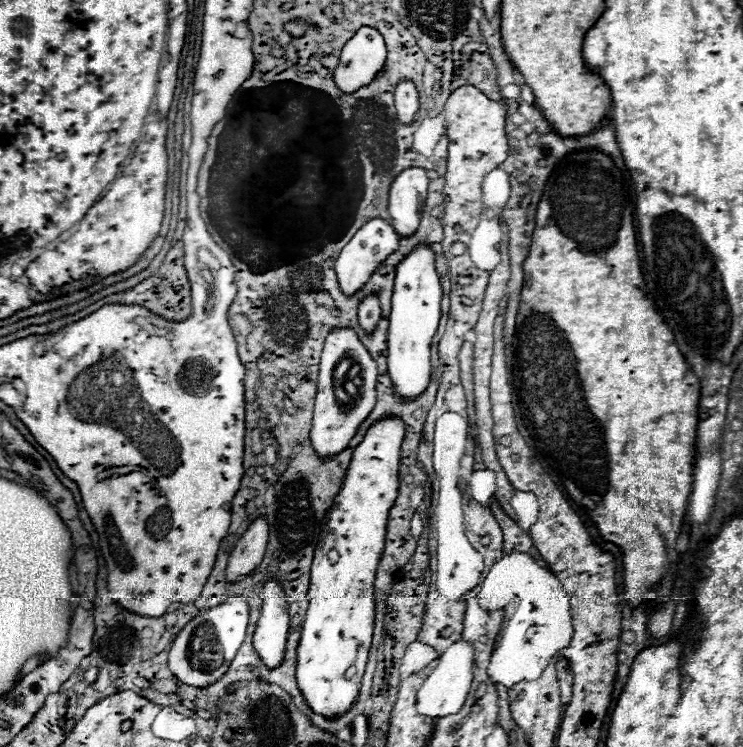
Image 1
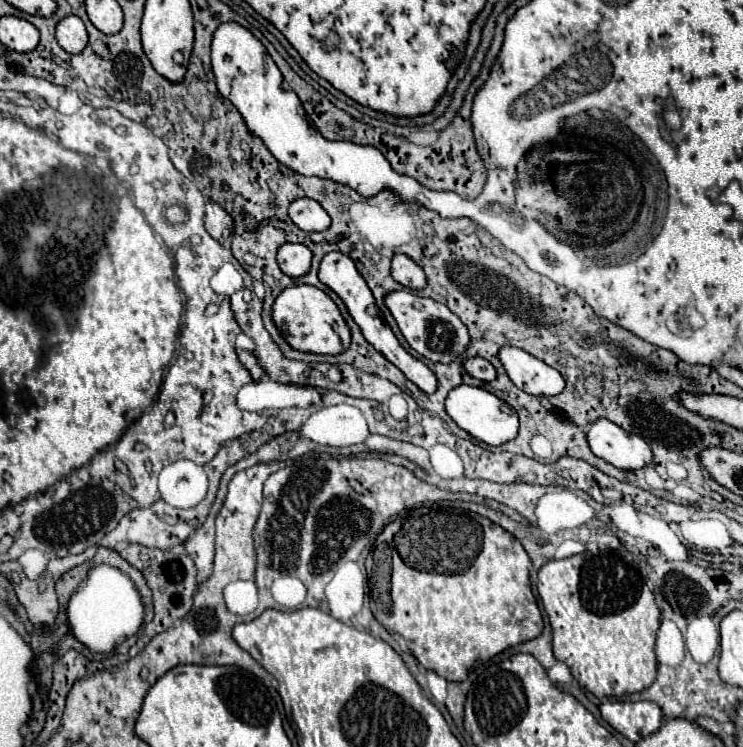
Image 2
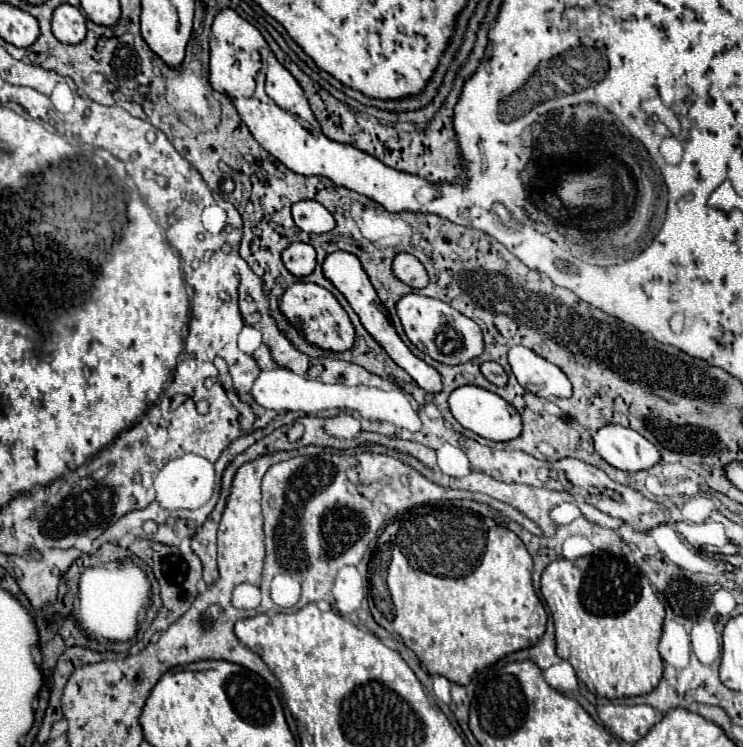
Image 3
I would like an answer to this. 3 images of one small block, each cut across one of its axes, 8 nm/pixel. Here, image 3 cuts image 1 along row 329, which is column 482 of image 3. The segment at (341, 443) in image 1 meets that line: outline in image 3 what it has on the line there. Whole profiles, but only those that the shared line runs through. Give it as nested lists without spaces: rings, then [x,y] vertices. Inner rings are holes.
[[[406,294],[396,302],[396,312],[408,340],[432,360],[456,366],[480,356],[484,350],[480,326],[442,300],[418,294]]]

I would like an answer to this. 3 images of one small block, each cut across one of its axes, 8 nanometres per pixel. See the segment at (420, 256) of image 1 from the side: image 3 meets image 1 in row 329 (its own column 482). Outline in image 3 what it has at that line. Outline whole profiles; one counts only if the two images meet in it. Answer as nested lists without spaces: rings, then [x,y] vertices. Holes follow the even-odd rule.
[[[460,386],[456,388],[450,398],[448,398],[448,406],[452,416],[466,428],[476,432],[478,436],[492,440],[492,442],[508,442],[520,436],[522,432],[522,420],[520,414],[516,412],[514,406],[510,406],[506,400],[502,400],[498,394],[492,394],[484,388],[478,386]]]

